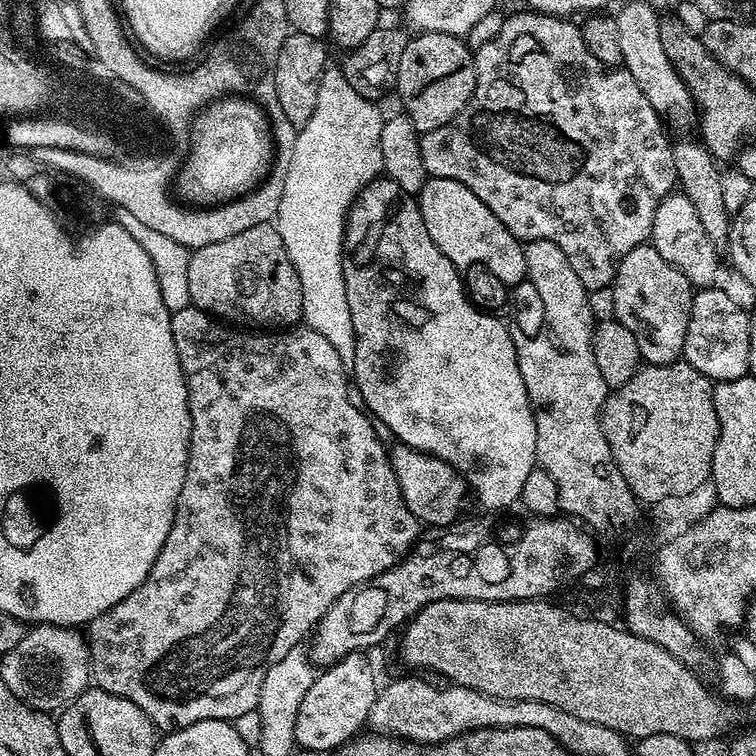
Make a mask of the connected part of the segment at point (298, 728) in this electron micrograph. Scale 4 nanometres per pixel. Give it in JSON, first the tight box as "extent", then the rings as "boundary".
{"extent":[294,651,378,752],"boundary":[[[363,651],[351,652],[335,664],[325,667],[316,681],[306,690],[306,698],[298,706],[298,718],[294,722],[296,743],[308,752],[338,750],[367,725],[368,715],[376,701],[378,683],[372,677],[372,668]]]}

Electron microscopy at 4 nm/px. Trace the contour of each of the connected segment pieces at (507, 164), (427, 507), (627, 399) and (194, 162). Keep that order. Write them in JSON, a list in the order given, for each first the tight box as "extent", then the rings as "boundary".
[{"extent":[421,10,677,289],"boundary":[[[531,10],[523,11],[514,13],[505,24],[503,21],[499,25],[498,34],[475,49],[474,94],[470,102],[466,102],[466,106],[449,124],[421,135],[422,162],[426,166],[429,177],[450,178],[454,182],[462,182],[466,190],[474,190],[474,194],[478,194],[478,198],[482,198],[482,202],[490,206],[494,218],[498,218],[498,222],[502,222],[502,226],[506,226],[506,230],[510,230],[510,234],[514,234],[516,240],[521,242],[549,240],[554,242],[554,246],[562,246],[562,254],[570,258],[570,266],[574,266],[574,274],[578,274],[585,288],[607,289],[616,277],[622,258],[626,258],[626,254],[630,254],[630,250],[634,250],[638,245],[651,241],[654,214],[665,196],[677,187],[676,163],[672,153],[673,141],[668,140],[667,134],[664,133],[665,121],[661,113],[656,112],[654,106],[650,106],[646,94],[638,90],[638,82],[634,82],[628,69],[623,66],[605,68],[600,64],[598,58],[594,58],[594,54],[586,50],[586,42],[582,38],[580,28],[572,25],[571,19],[544,16],[540,12]]]},{"extent":[390,443,470,526],"boundary":[[[397,443],[390,452],[390,461],[398,486],[406,506],[416,515],[417,521],[424,526],[448,526],[460,512],[464,504],[464,495],[470,489],[459,470],[442,462],[428,452],[419,452],[410,446]]]},{"extent":[600,364,720,502],"boundary":[[[648,364],[637,370],[630,382],[615,389],[605,400],[600,411],[600,425],[606,434],[606,442],[610,442],[614,462],[618,462],[618,470],[622,470],[622,478],[626,478],[637,501],[655,502],[686,495],[710,480],[714,446],[720,433],[712,397],[713,387],[713,381],[689,364]]]},{"extent":[174,94,274,208],"boundary":[[[229,94],[223,98],[215,99],[199,116],[196,117],[191,129],[190,139],[192,138],[192,149],[188,152],[188,157],[184,160],[184,165],[180,168],[176,180],[174,176],[174,196],[177,201],[183,202],[185,205],[197,208],[217,208],[219,204],[228,204],[231,200],[239,200],[241,196],[246,196],[250,192],[256,191],[260,183],[268,176],[268,171],[272,169],[274,159],[274,137],[272,134],[272,126],[268,118],[268,113],[251,98],[245,98],[235,94]]]}]

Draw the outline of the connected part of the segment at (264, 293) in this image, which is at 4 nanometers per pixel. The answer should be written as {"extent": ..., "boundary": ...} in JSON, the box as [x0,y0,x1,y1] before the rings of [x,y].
{"extent":[186,223,303,330],"boundary":[[[271,223],[250,226],[250,230],[242,230],[242,234],[234,234],[234,238],[195,249],[188,258],[186,279],[190,282],[191,307],[200,308],[229,325],[247,326],[252,330],[283,330],[303,321],[302,282],[298,282],[294,262],[290,262],[290,254],[286,254],[286,246]]]}

